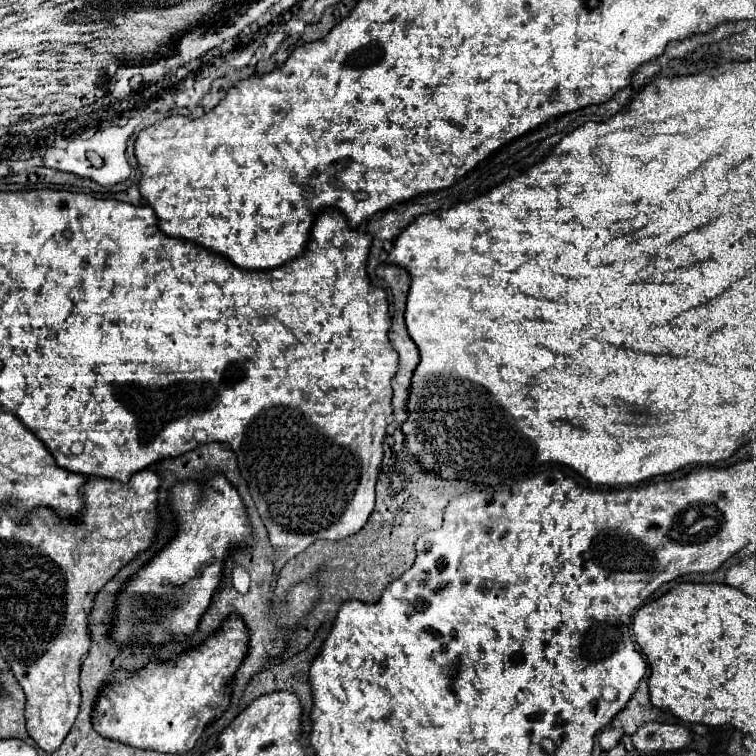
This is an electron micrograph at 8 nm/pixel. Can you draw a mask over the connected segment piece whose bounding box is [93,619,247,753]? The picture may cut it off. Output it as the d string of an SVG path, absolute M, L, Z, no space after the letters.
M229 619L211 641L173 661L149 663L137 675L113 675L95 703L95 731L137 749L155 749L163 753L185 753L193 749L205 725L227 709L227 683L243 661L247 653L245 647L245 625L239 619Z

